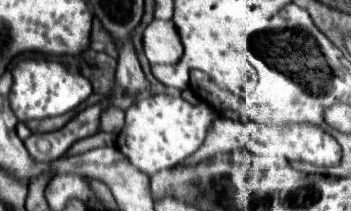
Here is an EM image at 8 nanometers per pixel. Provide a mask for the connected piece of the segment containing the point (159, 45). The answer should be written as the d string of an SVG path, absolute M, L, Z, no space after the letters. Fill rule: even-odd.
M152 21L144 31L144 53L148 61L154 63L176 63L180 61L184 47L176 25L172 21Z

